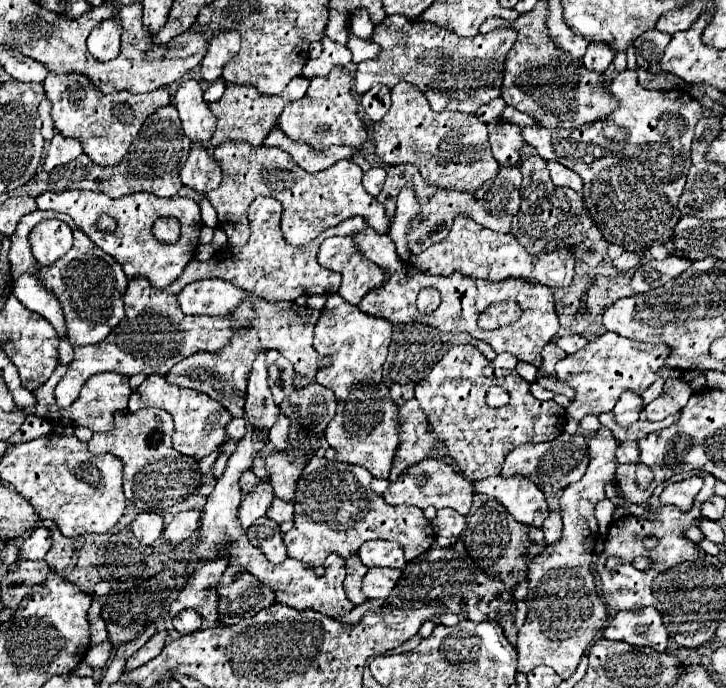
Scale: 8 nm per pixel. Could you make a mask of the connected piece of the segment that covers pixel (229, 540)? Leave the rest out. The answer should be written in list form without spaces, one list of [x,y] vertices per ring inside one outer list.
[[[249,428],[249,432],[241,438],[241,444],[237,444],[237,452],[227,462],[225,474],[219,478],[213,494],[209,494],[203,516],[201,516],[201,526],[199,526],[199,536],[195,544],[195,552],[189,554],[187,558],[187,572],[185,576],[191,576],[195,568],[201,562],[207,560],[217,560],[217,558],[227,558],[231,566],[243,566],[249,574],[253,574],[261,584],[269,586],[275,592],[275,602],[291,606],[295,610],[317,610],[321,614],[327,614],[331,618],[347,614],[353,610],[351,600],[345,596],[343,590],[343,580],[345,580],[345,562],[339,556],[329,556],[325,560],[325,574],[317,576],[313,570],[305,568],[299,560],[287,558],[281,564],[271,564],[261,550],[249,544],[247,534],[241,528],[241,522],[237,518],[237,510],[241,504],[241,488],[237,488],[239,476],[251,468],[253,458],[265,448],[265,442],[255,428]]]

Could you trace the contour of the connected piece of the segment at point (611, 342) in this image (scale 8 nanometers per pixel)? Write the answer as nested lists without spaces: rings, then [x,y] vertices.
[[[605,332],[595,340],[587,342],[585,348],[555,364],[557,380],[569,384],[575,390],[575,398],[567,408],[567,416],[581,420],[585,414],[599,416],[603,412],[611,412],[623,392],[631,390],[635,394],[641,394],[657,378],[679,378],[681,370],[669,368],[665,364],[665,356],[669,354],[671,348],[665,344],[645,344],[629,340],[615,332]]]

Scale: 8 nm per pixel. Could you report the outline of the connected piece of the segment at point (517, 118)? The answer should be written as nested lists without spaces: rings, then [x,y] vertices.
[[[505,106],[505,112],[503,112],[503,120],[511,122],[511,124],[517,124],[517,126],[537,126],[537,128],[539,128],[537,120],[529,118],[529,114],[525,114],[525,112],[519,112],[519,110],[511,108],[511,106]]]

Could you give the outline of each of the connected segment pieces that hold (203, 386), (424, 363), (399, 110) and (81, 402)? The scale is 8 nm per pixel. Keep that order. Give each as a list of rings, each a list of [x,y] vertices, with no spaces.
[[[253,298],[253,302],[255,302],[257,318],[253,320],[249,328],[239,328],[237,332],[233,332],[233,340],[229,346],[223,348],[223,352],[215,352],[215,354],[197,352],[191,358],[181,360],[165,376],[167,382],[179,388],[193,388],[197,392],[211,396],[213,400],[219,400],[235,418],[243,416],[243,406],[247,396],[247,378],[249,378],[253,360],[257,358],[261,350],[277,350],[293,362],[293,368],[295,368],[293,388],[301,390],[307,384],[313,384],[317,370],[327,368],[331,362],[329,356],[319,356],[311,346],[311,332],[321,312],[307,306],[305,308],[297,306],[295,302],[267,304],[265,300],[257,300],[257,298]]]
[[[403,324],[403,326],[393,326],[393,340],[389,346],[389,354],[387,360],[383,364],[383,382],[387,384],[389,392],[391,392],[391,400],[401,406],[407,400],[413,398],[413,390],[415,386],[433,370],[433,366],[455,346],[455,344],[473,344],[475,348],[479,348],[487,360],[495,358],[493,348],[486,342],[475,340],[469,334],[449,334],[449,332],[441,332],[437,328],[425,326],[425,324]]]
[[[401,82],[393,88],[391,108],[381,122],[373,124],[375,152],[387,166],[413,164],[423,180],[441,190],[475,192],[499,172],[499,162],[491,154],[487,126],[475,114],[433,112],[413,84]]]
[[[57,366],[53,376],[43,386],[33,390],[35,406],[23,408],[23,414],[25,416],[31,416],[31,414],[39,416],[39,418],[43,418],[43,420],[47,420],[49,424],[55,424],[55,426],[85,426],[85,428],[89,428],[93,432],[109,432],[115,426],[115,420],[113,420],[115,414],[127,408],[127,400],[129,400],[129,394],[131,394],[127,376],[123,376],[119,372],[95,374],[95,376],[89,378],[89,382],[85,382],[79,398],[69,408],[57,408],[53,390],[55,390],[55,386],[57,386],[57,382],[59,382],[59,378],[63,374],[65,374],[65,366]]]

